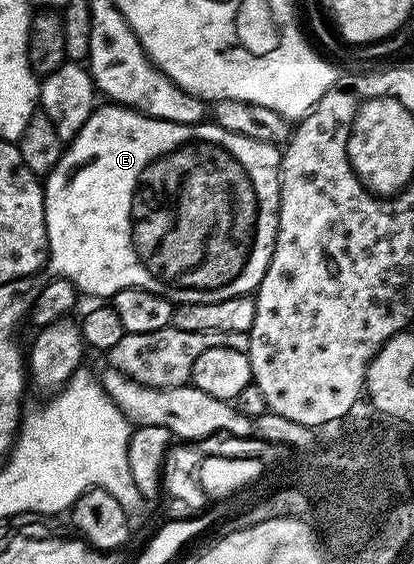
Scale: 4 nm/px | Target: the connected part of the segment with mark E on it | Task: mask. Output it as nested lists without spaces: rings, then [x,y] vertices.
[[[102,103],[95,108],[94,112],[88,115],[88,119],[84,123],[84,127],[80,127],[80,131],[68,142],[62,150],[62,157],[56,163],[56,167],[52,172],[47,173],[44,178],[44,219],[46,220],[46,248],[48,250],[48,269],[51,269],[55,278],[70,281],[74,284],[79,294],[86,295],[91,293],[94,297],[102,297],[98,299],[113,298],[115,293],[119,293],[121,289],[147,289],[156,295],[166,297],[173,301],[175,305],[183,305],[184,303],[220,303],[224,299],[232,299],[233,297],[245,297],[253,294],[258,288],[258,284],[264,279],[264,271],[268,271],[268,263],[272,259],[272,251],[274,250],[274,240],[278,234],[278,200],[280,199],[280,191],[282,190],[282,154],[279,146],[269,145],[263,141],[256,139],[248,139],[239,133],[228,131],[224,127],[213,123],[203,123],[201,125],[185,125],[184,123],[176,123],[175,121],[161,121],[155,117],[146,117],[137,109],[131,109],[117,103]]]

